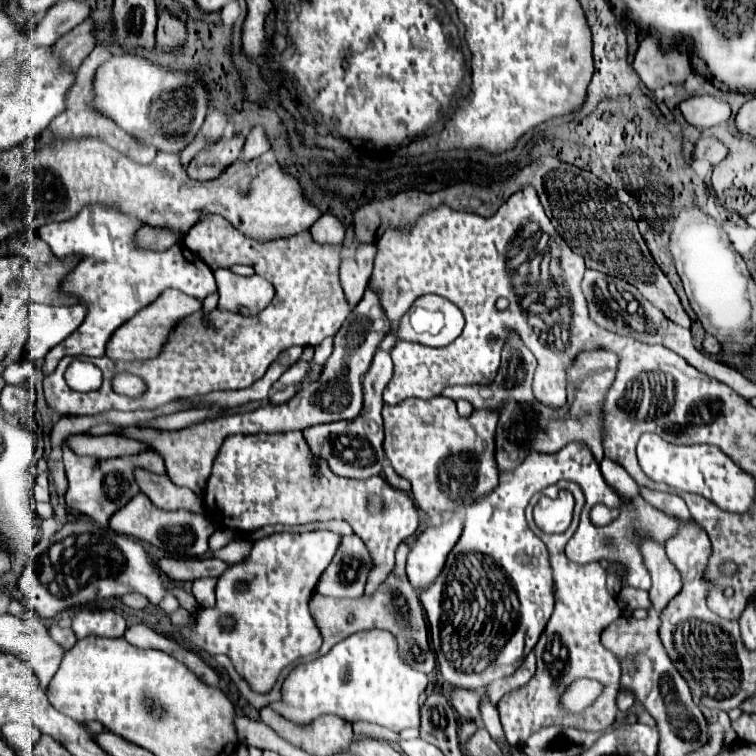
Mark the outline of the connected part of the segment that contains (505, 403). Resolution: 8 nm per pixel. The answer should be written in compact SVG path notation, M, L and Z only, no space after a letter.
M510 337L502 351L502 367L490 385L454 385L446 387L444 395L458 401L466 399L472 403L474 409L488 409L500 415L500 423L496 427L496 465L498 471L512 471L524 461L524 455L534 449L534 441L538 435L544 435L544 413L548 407L540 405L532 395L532 375L536 369L536 357L524 347L518 337Z

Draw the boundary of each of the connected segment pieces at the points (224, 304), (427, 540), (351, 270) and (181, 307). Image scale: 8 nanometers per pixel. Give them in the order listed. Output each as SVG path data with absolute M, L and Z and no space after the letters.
M218 268L213 275L220 293L220 311L256 317L274 297L274 287L257 274L245 277L232 273L230 269Z
M452 517L450 521L438 527L428 527L416 539L406 565L406 575L416 591L422 591L424 587L430 587L436 581L436 575L440 575L446 557L456 545L460 533L462 521L458 517Z
M374 243L358 245L354 257L344 259L340 265L340 285L344 289L344 297L350 307L354 307L366 291L366 285L372 275L375 255Z
M168 289L164 291L152 305L146 309L138 311L132 321L126 321L108 341L106 345L106 357L112 361L144 361L144 359L154 359L160 351L162 345L170 339L170 333L176 329L176 325L186 319L188 315L196 313L202 307L202 303L194 297L184 295L182 291Z

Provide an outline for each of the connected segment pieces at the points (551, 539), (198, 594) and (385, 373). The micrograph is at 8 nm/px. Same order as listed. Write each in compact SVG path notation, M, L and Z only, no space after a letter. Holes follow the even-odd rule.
M538 529L532 531L542 537L550 553L556 605L544 633L540 635L540 641L534 647L534 655L538 659L538 669L534 677L524 687L506 693L498 703L506 741L518 749L524 747L526 739L532 733L540 731L540 727L560 725L560 727L576 727L582 731L604 731L614 723L618 715L616 695L618 695L620 663L610 651L604 649L604 645L600 643L600 633L604 631L604 627L616 621L622 615L622 611L616 603L616 597L612 597L606 591L606 569L600 567L600 563L588 563L588 565L572 563L564 555L566 541L564 543L560 541L560 539L570 539L572 535L544 535L538 533ZM556 637L560 641L560 649L564 651L556 651ZM578 677L598 679L604 685L604 693L596 699L592 707L588 707L578 715L572 715L560 707L560 695Z
M196 579L192 583L192 595L196 597L198 605L202 607L214 607L214 587L216 579Z
M376 351L372 365L368 373L364 375L362 387L364 387L364 407L360 415L352 421L336 421L332 425L316 425L304 431L306 443L310 451L324 459L330 469L340 477L354 477L354 479L368 479L374 475L380 475L382 461L384 461L384 427L382 427L382 391L388 385L392 377L392 359L390 353Z

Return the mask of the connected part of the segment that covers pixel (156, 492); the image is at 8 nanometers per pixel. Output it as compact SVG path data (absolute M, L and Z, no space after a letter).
M136 469L136 483L140 485L142 493L148 495L148 499L164 511L174 511L174 509L186 509L194 513L204 511L202 497L186 487L174 485L168 475L154 475L150 471Z

